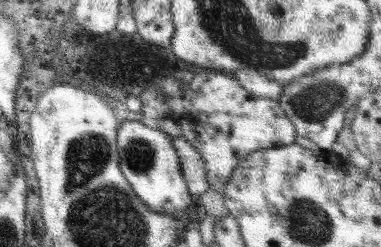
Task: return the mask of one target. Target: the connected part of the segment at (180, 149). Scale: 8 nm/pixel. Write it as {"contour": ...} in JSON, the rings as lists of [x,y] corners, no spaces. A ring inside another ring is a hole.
{"contour":[[[182,138],[170,139],[176,155],[180,161],[180,171],[187,183],[189,194],[198,197],[209,189],[208,182],[204,179],[204,163],[199,153],[192,149],[192,145]]]}

